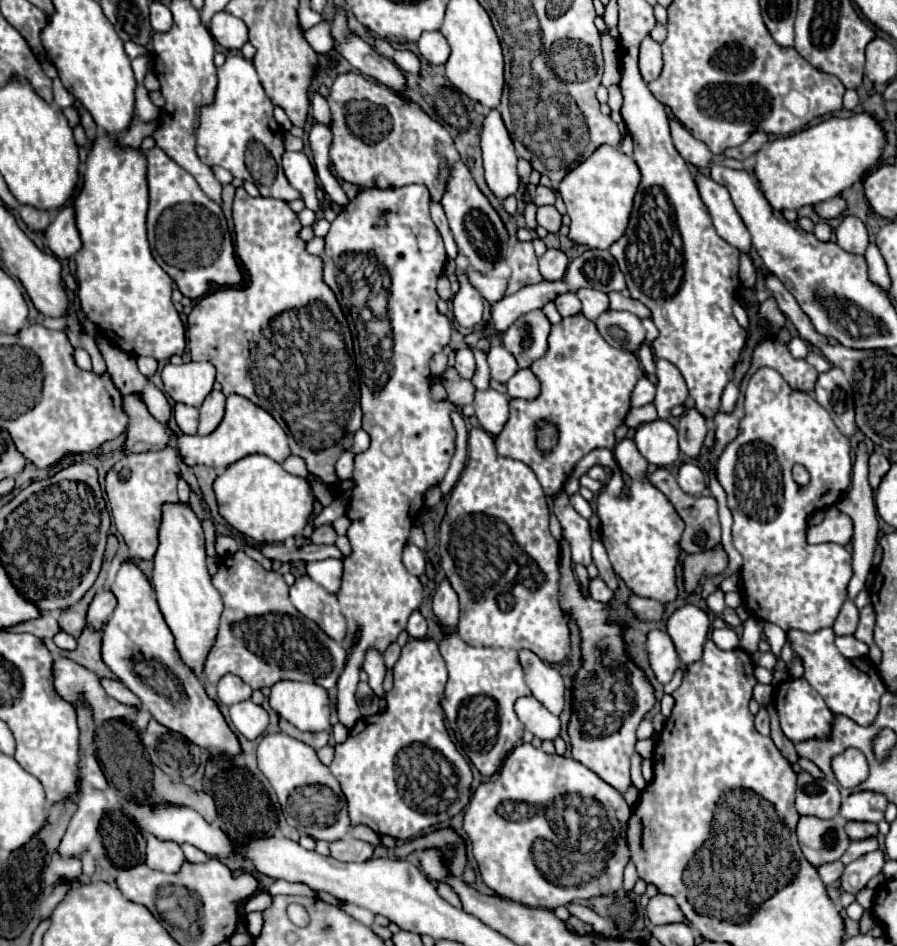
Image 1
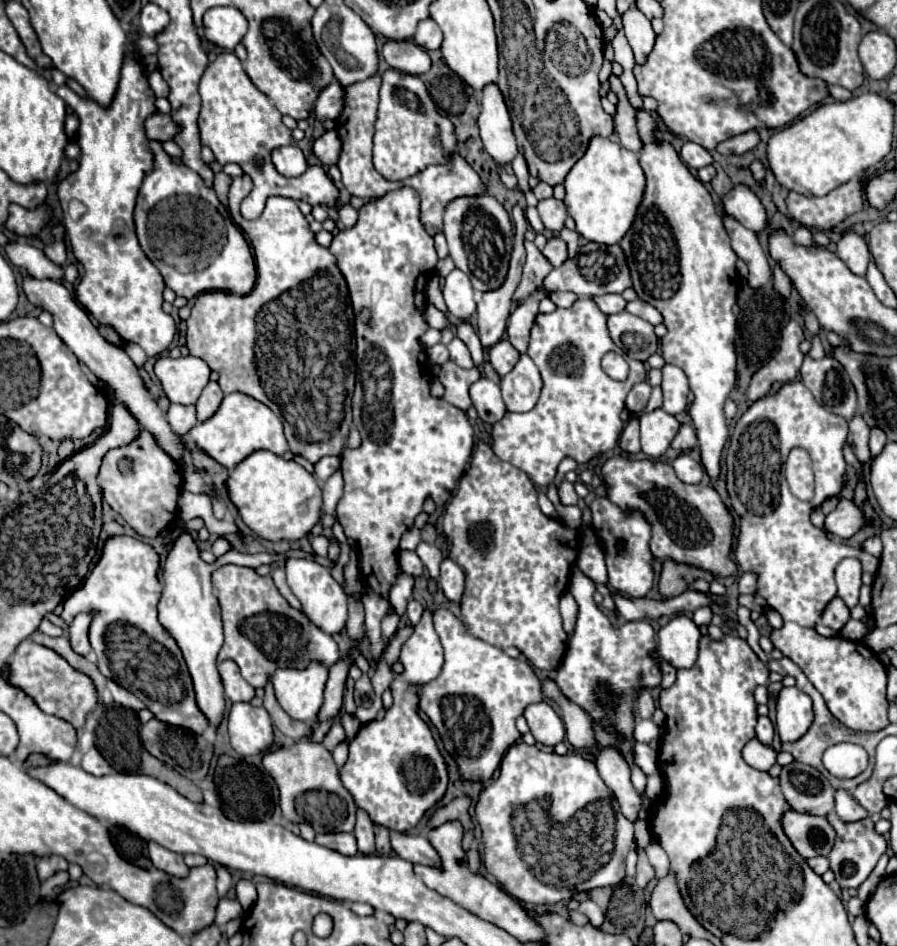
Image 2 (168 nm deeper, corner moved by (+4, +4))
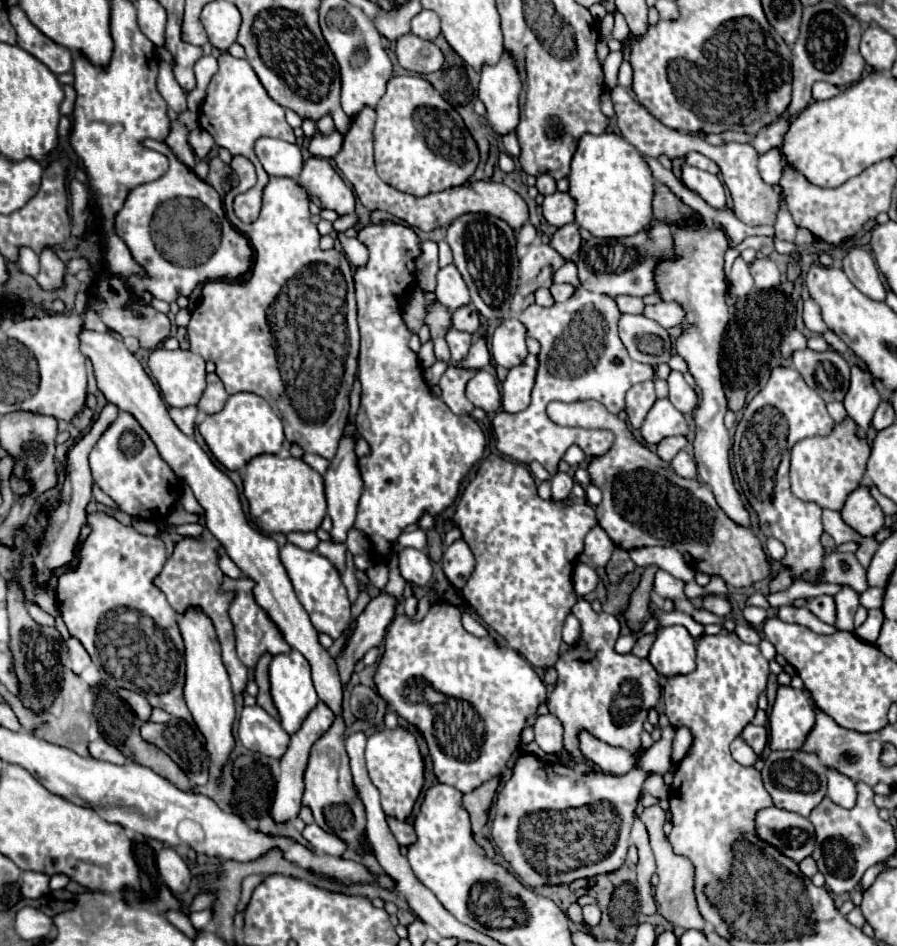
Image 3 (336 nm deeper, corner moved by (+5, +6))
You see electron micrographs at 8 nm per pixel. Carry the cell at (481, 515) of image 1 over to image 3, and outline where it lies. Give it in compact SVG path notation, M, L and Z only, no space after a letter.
M488 455L476 477L460 495L454 523L462 529L462 537L472 547L476 557L476 569L472 571L468 583L460 589L462 597L496 633L506 639L514 651L522 653L534 667L554 667L562 645L564 621L578 601L578 595L572 589L572 569L584 549L586 533L598 523L594 507L588 503L568 505L552 499L544 501L540 499L534 477L526 465L514 463L502 455Z

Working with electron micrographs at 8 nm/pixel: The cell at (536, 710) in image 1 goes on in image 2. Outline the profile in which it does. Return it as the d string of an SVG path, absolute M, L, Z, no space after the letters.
M545 701L527 705L523 711L523 717L527 719L531 733L539 743L557 745L559 741L563 741L563 737L565 737L563 719Z

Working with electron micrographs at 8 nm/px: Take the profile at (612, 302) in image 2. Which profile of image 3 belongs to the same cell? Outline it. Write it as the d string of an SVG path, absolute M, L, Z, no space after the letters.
M620 295L620 297L616 297L616 303L618 303L620 313L636 313L636 315L642 315L642 311L644 311L644 301L640 297Z

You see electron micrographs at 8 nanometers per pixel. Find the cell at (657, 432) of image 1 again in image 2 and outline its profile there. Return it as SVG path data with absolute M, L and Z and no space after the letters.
M663 409L643 413L639 421L641 421L641 451L653 459L665 455L673 437L679 431L679 421L673 415L665 413Z

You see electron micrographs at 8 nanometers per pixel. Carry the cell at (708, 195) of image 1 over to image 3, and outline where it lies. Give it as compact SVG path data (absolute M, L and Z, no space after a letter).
M768 257L754 261L754 265L750 267L750 273L754 277L756 289L772 289L780 285L780 271Z

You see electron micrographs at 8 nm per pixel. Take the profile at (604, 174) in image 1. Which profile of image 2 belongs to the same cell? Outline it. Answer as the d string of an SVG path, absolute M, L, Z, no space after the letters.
M593 137L585 155L567 173L563 185L567 191L567 213L575 219L577 233L583 235L587 241L613 245L621 241L621 237L633 223L637 203L641 203L641 195L645 189L645 177L633 151L611 139Z

